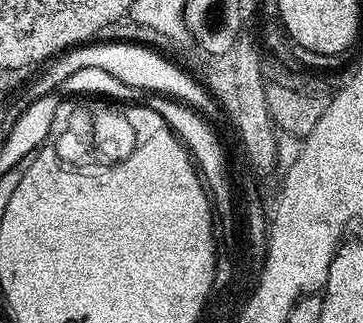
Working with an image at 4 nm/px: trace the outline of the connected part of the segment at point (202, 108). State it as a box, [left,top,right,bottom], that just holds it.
[25,41,220,118]

